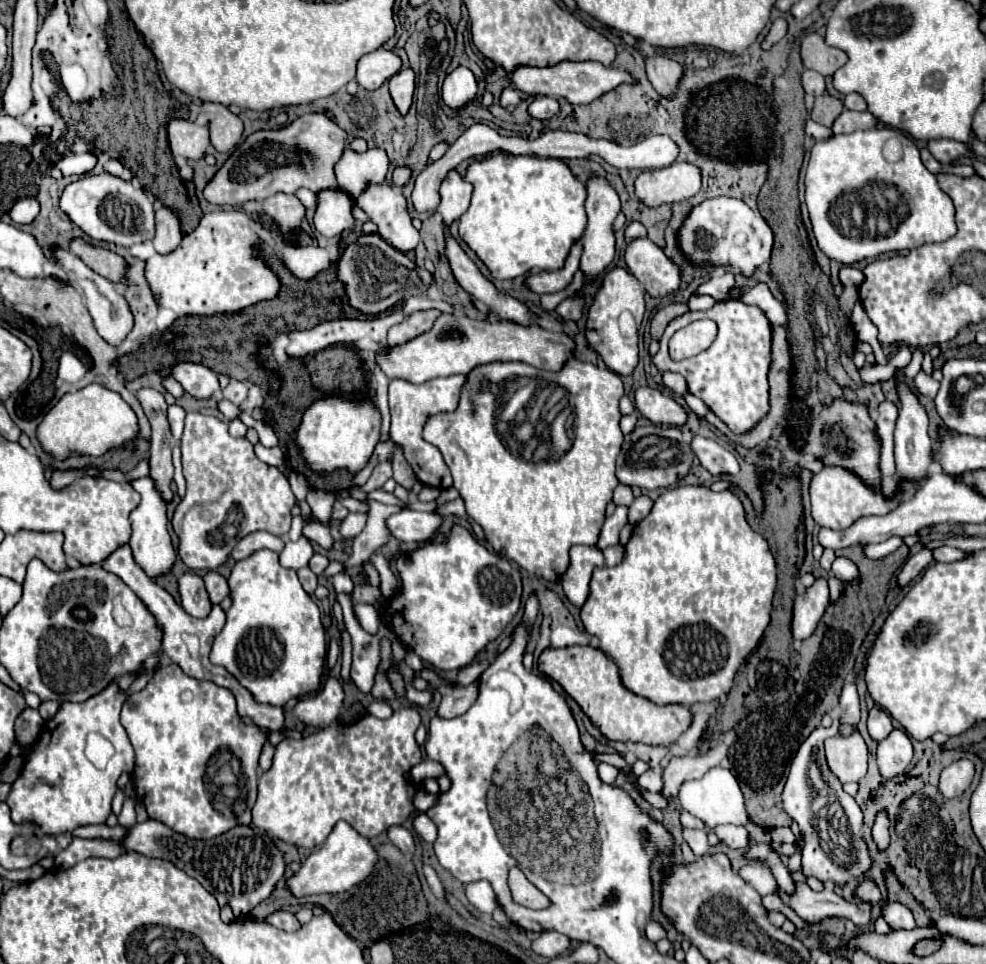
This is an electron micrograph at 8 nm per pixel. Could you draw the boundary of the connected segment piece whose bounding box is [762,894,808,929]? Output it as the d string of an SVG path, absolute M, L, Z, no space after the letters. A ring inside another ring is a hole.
M769 894L762 898L762 904L767 911L781 912L787 919L794 923L797 929L803 929L808 924L799 918L796 913L788 907L777 894Z

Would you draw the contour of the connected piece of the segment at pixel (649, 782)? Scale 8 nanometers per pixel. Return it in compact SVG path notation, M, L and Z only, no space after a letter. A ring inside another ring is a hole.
M649 768L647 772L643 772L639 778L637 778L639 786L651 790L651 792L659 792L662 790L662 769L661 768Z

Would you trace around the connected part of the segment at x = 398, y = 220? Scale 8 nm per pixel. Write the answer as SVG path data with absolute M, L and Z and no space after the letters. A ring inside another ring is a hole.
M387 182L365 190L357 204L367 212L369 220L377 224L379 236L401 252L409 252L419 242L419 232L413 228L407 214L407 200L399 190Z

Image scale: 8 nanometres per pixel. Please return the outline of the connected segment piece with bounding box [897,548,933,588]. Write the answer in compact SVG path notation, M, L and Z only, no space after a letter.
M921 550L921 552L917 552L917 554L913 554L905 564L903 564L903 568L901 568L901 572L899 572L899 576L897 576L897 586L899 588L905 588L913 578L917 578L919 576L919 572L925 568L925 566L929 566L933 562L933 556L931 556L931 550Z

